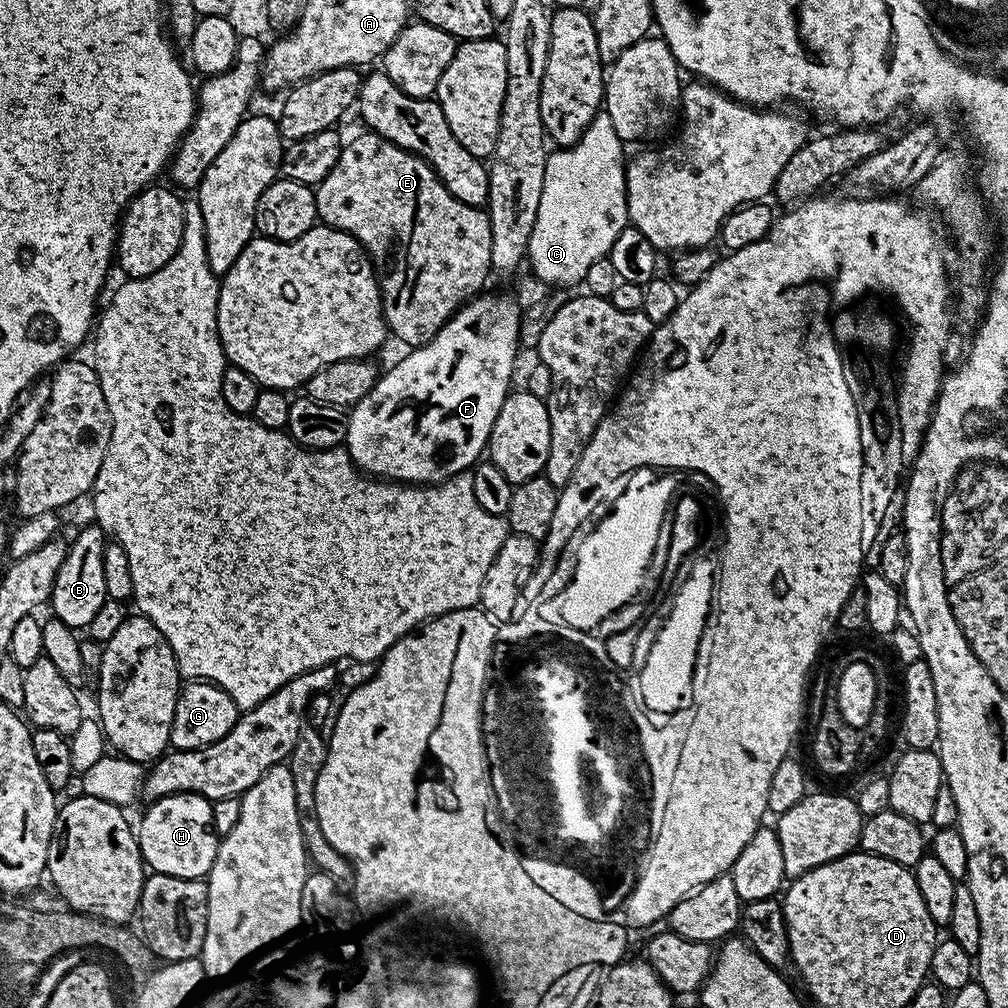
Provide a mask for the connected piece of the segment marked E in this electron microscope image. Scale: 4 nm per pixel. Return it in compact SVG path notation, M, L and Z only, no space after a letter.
M364 130L361 136L356 136L351 141L345 143L342 154L338 158L338 163L334 165L334 170L326 174L326 178L321 184L315 185L316 193L316 214L317 217L329 228L341 228L344 232L350 233L364 251L368 253L368 259L371 260L373 268L378 270L378 279L380 282L380 297L384 299L384 320L388 324L389 333L393 337L397 336L402 343L407 346L419 346L428 344L442 330L445 322L451 318L455 312L460 311L469 300L481 295L485 291L484 283L492 272L492 263L490 262L490 218L483 207L475 208L450 194L446 186L440 180L435 168L427 160L420 156L415 156L412 152L407 152L398 147L394 142L382 138L376 132Z

